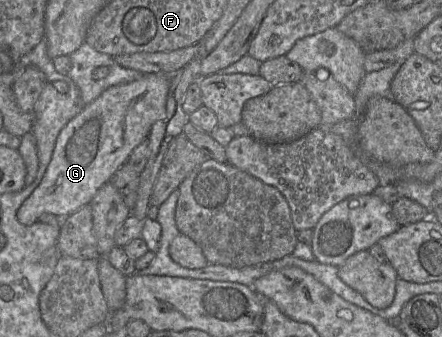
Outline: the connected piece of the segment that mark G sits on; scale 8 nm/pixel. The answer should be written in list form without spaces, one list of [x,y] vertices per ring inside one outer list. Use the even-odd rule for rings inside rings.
[[[149,73],[132,82],[111,86],[73,117],[58,134],[52,158],[40,184],[18,209],[18,222],[30,226],[44,213],[53,214],[62,220],[90,204],[98,190],[128,161],[133,149],[148,139],[153,124],[165,118],[170,75]]]

